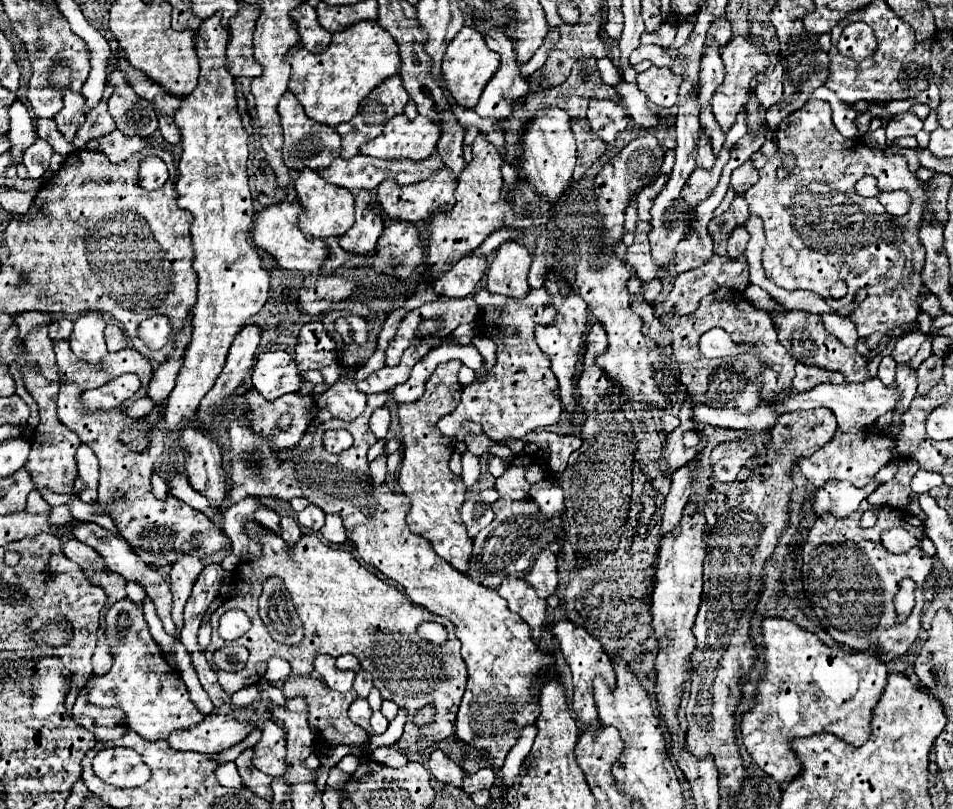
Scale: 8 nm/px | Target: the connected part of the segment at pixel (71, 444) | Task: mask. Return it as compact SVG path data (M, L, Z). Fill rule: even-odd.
M23 367L23 379L25 387L33 395L33 399L39 405L39 415L41 421L33 433L31 439L31 453L25 463L25 469L29 469L31 479L35 481L35 489L51 489L55 493L71 493L73 481L77 477L77 463L75 463L75 451L81 445L77 433L73 433L67 425L63 425L57 417L57 395L61 389L61 383L47 381L39 375L37 367Z

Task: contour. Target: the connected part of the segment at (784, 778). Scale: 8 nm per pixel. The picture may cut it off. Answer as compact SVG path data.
M765 617L761 637L765 675L757 683L753 709L741 715L743 745L753 763L777 783L787 783L801 771L789 745L793 737L829 731L851 741L851 745L865 743L871 711L887 685L885 661L873 649L843 651L827 647L813 633L781 617Z

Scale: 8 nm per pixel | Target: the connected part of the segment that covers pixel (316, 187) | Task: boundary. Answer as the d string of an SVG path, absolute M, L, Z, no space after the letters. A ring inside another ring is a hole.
M303 169L295 179L295 189L299 195L299 203L305 209L305 217L301 217L301 229L309 237L339 237L353 225L353 193L339 185L329 185L317 171Z

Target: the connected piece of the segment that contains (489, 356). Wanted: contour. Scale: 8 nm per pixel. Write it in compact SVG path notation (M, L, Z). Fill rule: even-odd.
M485 335L475 337L475 339L473 339L473 345L477 347L477 351L479 351L479 353L483 355L483 359L485 359L485 367L477 371L477 377L479 377L479 375L483 375L485 371L489 371L489 369L495 365L495 345L493 345L493 339L489 339L489 337L485 337Z

